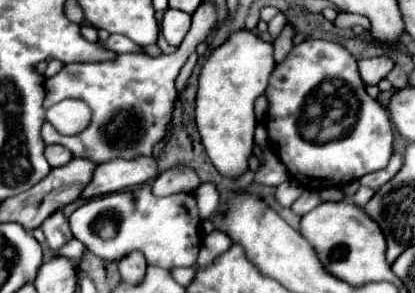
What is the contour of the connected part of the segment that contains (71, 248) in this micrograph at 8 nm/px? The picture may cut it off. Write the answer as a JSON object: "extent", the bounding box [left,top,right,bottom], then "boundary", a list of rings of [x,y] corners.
{"extent":[43,240,85,260],"boundary":[[[69,240],[67,244],[63,244],[59,250],[49,250],[49,248],[43,248],[43,258],[51,258],[51,256],[67,256],[67,258],[73,258],[73,260],[79,260],[83,256],[83,250],[85,246],[79,242],[79,240]]]}

